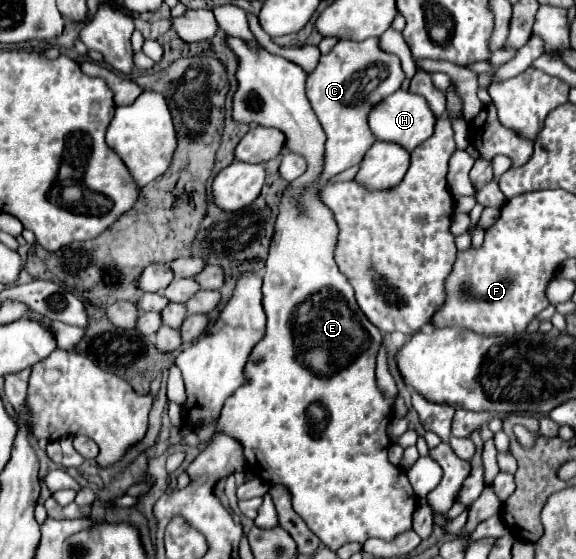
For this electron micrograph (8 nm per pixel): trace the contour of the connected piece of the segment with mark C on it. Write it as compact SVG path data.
M368 38L362 42L342 40L328 54L320 56L318 66L306 80L308 102L326 134L324 166L316 178L318 188L326 186L332 176L360 164L368 148L376 142L376 136L372 136L368 128L368 112L374 104L396 92L402 80L404 72L400 68L400 60L394 54L382 52L378 48L378 38Z

